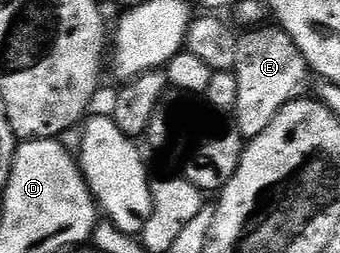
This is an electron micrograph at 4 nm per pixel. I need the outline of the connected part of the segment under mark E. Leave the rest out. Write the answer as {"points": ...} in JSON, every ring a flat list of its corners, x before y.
{"points":[[279,25,271,26,243,32,238,41,238,61,234,68,238,77,238,105,234,112,234,127,243,133,245,140,258,137,258,133,274,121,282,105,309,94,310,68,306,57,302,57,298,45,294,45,292,38]]}

